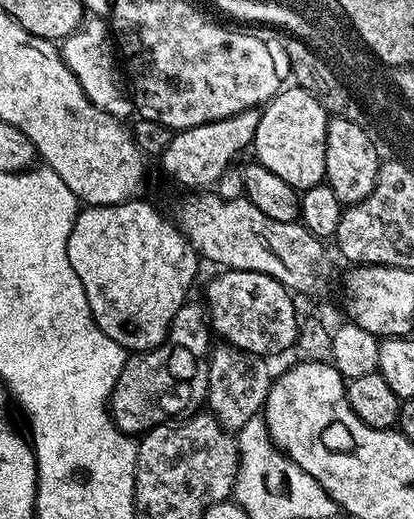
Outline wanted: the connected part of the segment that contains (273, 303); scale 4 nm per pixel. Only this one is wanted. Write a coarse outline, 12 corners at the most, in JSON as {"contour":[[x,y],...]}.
{"contour":[[265,272],[208,284],[212,331],[272,356],[294,347],[292,291]]}

